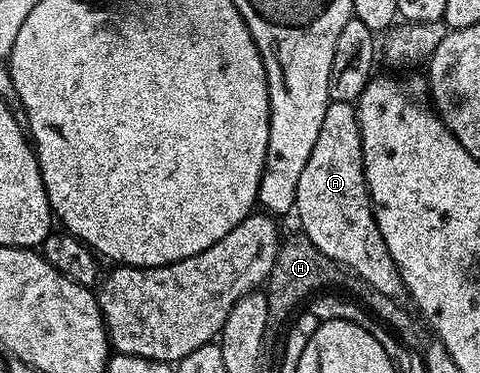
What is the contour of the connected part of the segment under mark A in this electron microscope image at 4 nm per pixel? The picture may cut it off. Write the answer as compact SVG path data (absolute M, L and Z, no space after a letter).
M329 103L327 116L323 116L319 137L315 140L315 148L311 148L311 160L307 160L307 168L303 168L303 176L299 176L296 214L301 221L300 229L311 240L311 244L315 244L319 252L323 252L323 256L331 256L331 260L335 260L346 270L352 270L363 280L367 280L371 288L379 288L383 296L391 296L398 300L406 297L401 274L397 271L395 260L391 260L391 252L387 252L387 244L379 232L373 215L373 201L369 199L369 185L365 179L361 129L354 103Z

